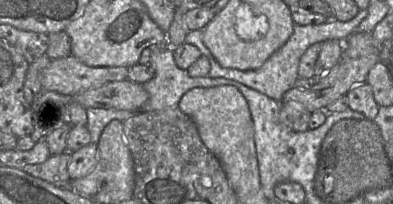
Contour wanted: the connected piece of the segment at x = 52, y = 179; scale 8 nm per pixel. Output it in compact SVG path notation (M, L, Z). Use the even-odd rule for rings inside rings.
M63 152L51 155L46 161L39 164L26 165L22 170L57 187L69 188L71 179L67 171L67 165L71 154Z

